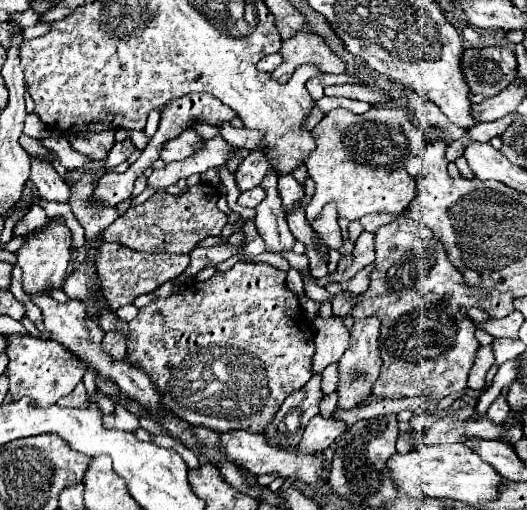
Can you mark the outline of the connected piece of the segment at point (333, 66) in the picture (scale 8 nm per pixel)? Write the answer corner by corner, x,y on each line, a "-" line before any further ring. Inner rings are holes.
300,32
294,38
288,38
282,42
280,54
284,56
284,62
271,73
273,80
285,84
292,76
292,68
298,68
300,64
318,64
322,72
334,72
344,74
346,62
340,60
332,48
318,36

